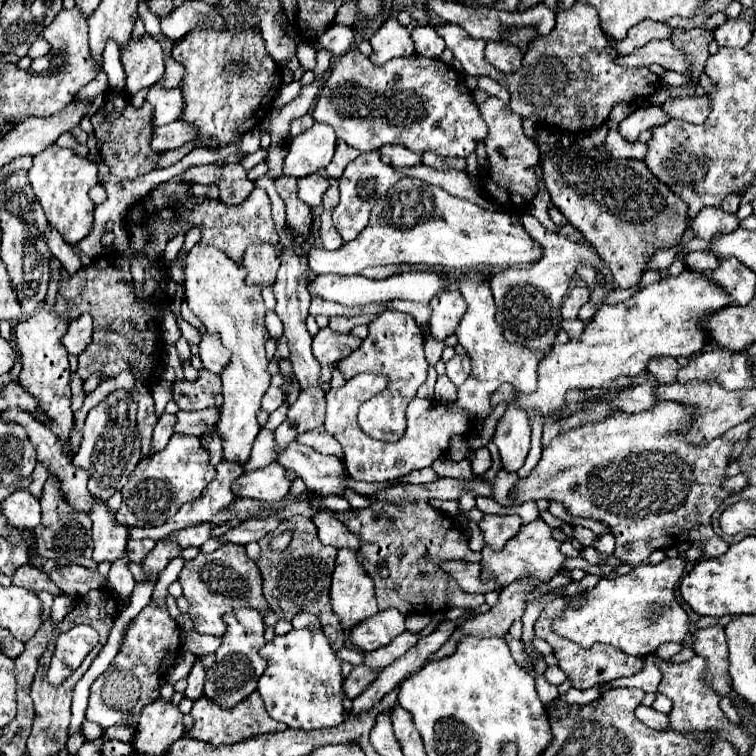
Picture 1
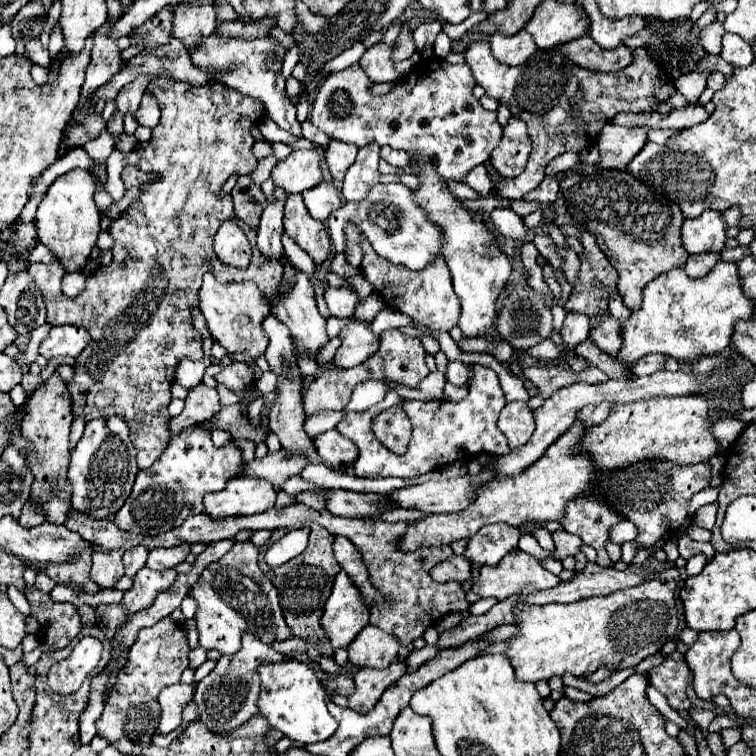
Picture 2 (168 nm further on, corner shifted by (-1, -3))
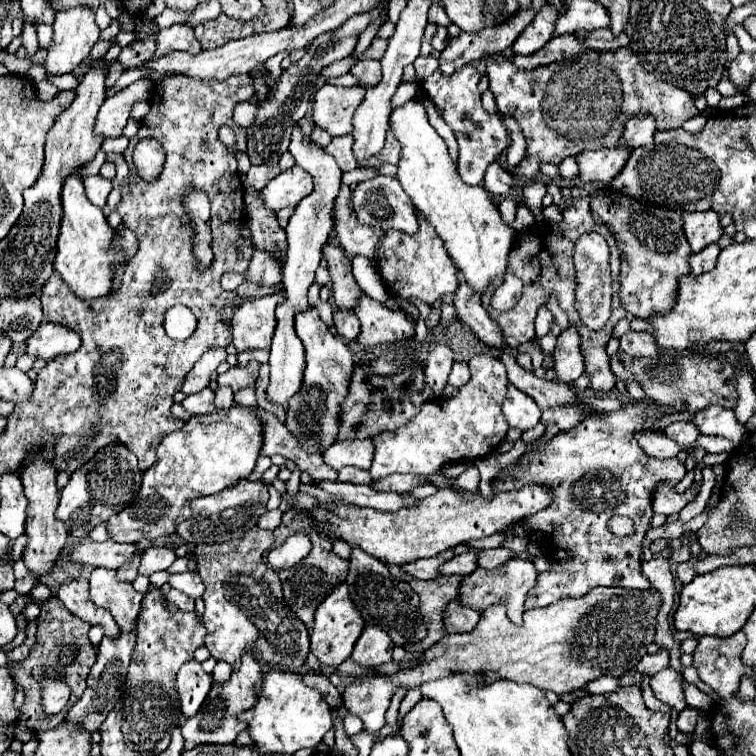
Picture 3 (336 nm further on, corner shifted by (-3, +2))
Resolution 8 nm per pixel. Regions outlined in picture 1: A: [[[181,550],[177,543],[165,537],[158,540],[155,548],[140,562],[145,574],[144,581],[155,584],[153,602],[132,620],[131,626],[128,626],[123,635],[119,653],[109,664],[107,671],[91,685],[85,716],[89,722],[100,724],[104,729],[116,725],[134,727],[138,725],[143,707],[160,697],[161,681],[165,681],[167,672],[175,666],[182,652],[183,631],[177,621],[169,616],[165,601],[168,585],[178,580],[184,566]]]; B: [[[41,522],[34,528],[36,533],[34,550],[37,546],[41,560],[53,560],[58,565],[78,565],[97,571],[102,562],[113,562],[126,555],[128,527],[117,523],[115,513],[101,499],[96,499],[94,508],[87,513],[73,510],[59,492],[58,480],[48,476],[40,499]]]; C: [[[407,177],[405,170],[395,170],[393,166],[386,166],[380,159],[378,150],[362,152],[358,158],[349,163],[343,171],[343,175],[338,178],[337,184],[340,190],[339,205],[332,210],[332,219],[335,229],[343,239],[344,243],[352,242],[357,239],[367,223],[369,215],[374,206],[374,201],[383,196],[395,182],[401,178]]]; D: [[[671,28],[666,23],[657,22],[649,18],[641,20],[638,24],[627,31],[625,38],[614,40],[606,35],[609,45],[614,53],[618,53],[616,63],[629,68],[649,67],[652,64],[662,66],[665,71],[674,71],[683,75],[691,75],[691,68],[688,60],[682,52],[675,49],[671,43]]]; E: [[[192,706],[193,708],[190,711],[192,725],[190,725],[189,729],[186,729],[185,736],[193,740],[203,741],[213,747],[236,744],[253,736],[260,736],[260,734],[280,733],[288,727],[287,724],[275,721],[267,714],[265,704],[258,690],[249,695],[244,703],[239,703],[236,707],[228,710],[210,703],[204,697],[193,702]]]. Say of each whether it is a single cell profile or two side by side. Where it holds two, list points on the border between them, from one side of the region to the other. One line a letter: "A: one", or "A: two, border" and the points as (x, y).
A: two, border (179, 555), (158, 575), (155, 584)
B: two, border (88, 515), (91, 520), (91, 540), (93, 546), (91, 557), (97, 565)
C: one
D: two, border (669, 39), (651, 39), (629, 53), (618, 55)
E: one

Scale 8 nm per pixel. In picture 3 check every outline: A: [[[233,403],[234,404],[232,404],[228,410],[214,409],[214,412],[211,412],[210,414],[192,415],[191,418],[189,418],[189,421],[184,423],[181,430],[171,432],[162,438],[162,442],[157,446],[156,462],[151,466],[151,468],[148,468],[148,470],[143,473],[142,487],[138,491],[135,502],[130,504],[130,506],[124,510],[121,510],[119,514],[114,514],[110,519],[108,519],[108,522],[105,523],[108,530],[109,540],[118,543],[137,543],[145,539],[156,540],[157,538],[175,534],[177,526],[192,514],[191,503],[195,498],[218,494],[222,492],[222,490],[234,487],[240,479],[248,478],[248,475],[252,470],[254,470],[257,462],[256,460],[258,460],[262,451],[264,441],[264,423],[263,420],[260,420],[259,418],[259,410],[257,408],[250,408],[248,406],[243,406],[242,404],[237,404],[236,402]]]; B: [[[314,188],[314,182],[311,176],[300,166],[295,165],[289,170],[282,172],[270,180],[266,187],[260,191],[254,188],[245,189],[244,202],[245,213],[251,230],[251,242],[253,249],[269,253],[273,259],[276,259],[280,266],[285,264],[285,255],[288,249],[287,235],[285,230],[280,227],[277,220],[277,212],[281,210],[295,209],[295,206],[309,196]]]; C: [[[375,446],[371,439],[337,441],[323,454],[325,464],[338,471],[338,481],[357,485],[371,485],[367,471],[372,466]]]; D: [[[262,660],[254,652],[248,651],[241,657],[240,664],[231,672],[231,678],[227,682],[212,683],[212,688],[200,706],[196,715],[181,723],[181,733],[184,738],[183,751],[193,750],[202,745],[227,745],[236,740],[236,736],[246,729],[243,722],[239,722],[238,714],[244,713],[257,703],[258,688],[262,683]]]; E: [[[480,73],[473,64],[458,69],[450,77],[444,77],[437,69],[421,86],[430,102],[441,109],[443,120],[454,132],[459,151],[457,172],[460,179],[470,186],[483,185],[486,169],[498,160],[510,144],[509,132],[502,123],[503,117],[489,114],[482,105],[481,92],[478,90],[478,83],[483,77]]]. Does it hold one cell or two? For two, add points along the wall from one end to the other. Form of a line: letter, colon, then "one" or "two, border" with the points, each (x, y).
A: one
B: two, border (259, 191), (259, 199), (262, 204), (275, 213)
C: two, border (339, 471), (345, 466), (359, 467), (366, 471)
D: one
E: one

